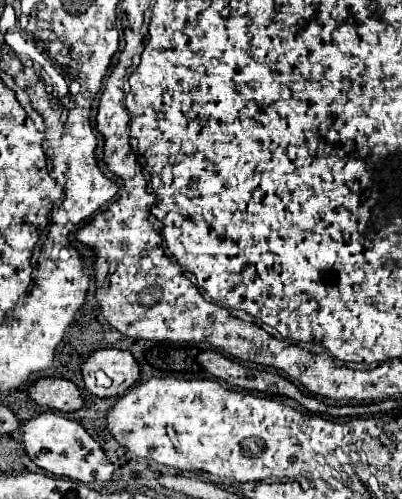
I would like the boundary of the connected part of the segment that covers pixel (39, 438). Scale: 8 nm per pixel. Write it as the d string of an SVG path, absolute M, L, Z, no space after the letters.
M44 412L40 416L34 416L30 420L20 422L22 430L22 444L28 454L28 458L42 470L70 480L80 482L94 482L94 480L110 480L114 472L114 464L106 458L100 444L78 424L72 420L66 420L54 412Z

